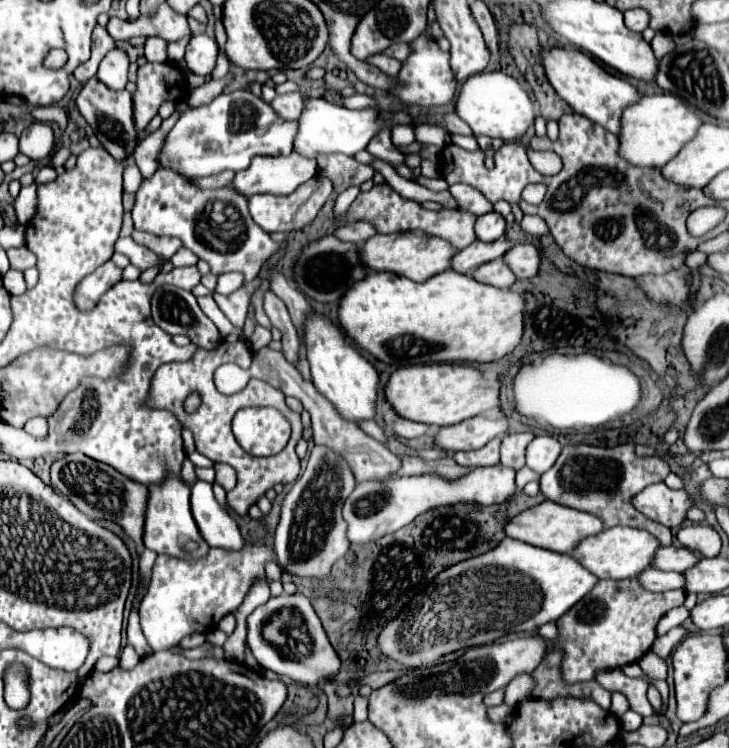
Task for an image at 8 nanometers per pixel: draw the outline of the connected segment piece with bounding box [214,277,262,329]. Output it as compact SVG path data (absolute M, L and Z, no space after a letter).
M258 277L256 281L248 283L248 287L240 287L238 291L230 293L230 295L218 295L214 293L214 299L218 303L218 307L224 311L224 315L230 319L230 323L234 327L244 327L246 321L246 309L248 309L248 295L252 295L258 287L258 281L262 281L262 277Z

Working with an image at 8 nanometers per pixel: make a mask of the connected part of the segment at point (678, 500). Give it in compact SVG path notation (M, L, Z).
M664 483L646 487L632 499L632 503L642 515L670 529L678 529L686 521L688 509L696 505L694 497L686 489L674 491Z

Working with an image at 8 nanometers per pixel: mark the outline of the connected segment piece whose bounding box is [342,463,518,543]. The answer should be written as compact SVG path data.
M502 463L492 465L492 467L474 467L470 473L458 477L458 479L444 479L442 475L428 473L428 475L410 475L410 477L394 477L390 481L368 481L368 483L358 483L352 495L346 499L342 515L348 523L348 539L350 543L368 543L372 539L380 539L388 533L394 533L402 529L404 525L412 523L418 515L446 507L446 505L458 505L458 503L478 503L478 505L496 505L512 499L518 493L516 481L514 481L516 471L512 467L504 467Z

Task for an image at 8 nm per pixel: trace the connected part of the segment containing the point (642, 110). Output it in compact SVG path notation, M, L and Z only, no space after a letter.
M660 93L660 95L648 95L632 105L628 105L622 113L622 127L618 133L618 153L622 159L626 159L632 165L638 167L662 167L680 151L680 145L684 145L692 135L696 133L696 127L700 127L700 117L676 95L672 93Z

